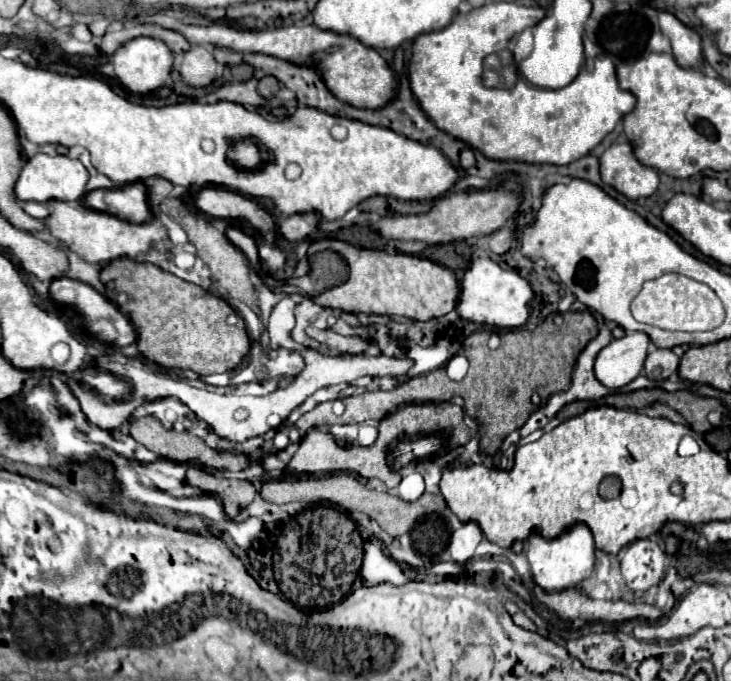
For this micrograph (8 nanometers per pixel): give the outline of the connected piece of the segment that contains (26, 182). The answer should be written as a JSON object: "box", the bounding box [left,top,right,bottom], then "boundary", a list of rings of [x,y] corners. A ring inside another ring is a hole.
{"box":[15,153,89,203],"boundary":[[[39,153],[25,163],[25,167],[19,175],[19,181],[15,185],[15,195],[21,201],[39,201],[39,203],[45,203],[49,199],[75,201],[75,199],[81,199],[85,195],[87,179],[89,179],[89,173],[79,159],[71,159],[67,155]]]}

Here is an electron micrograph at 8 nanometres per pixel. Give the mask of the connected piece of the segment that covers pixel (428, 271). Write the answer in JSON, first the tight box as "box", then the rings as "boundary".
{"box":[311,239,457,321],"boundary":[[[321,239],[311,243],[311,251],[333,249],[341,253],[349,263],[349,279],[333,289],[313,297],[321,307],[341,309],[349,313],[375,313],[375,315],[403,315],[415,321],[429,321],[455,309],[457,303],[457,277],[429,259],[421,259],[405,253],[385,253],[375,249],[355,249],[353,245],[337,239]]]}

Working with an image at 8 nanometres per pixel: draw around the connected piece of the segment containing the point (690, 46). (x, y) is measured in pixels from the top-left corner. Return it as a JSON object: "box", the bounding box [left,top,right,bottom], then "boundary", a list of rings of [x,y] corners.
{"box":[655,11,703,67],"boundary":[[[657,11],[655,17],[659,23],[659,29],[671,41],[675,61],[681,67],[699,67],[699,63],[703,59],[701,57],[701,37],[667,11]]]}

